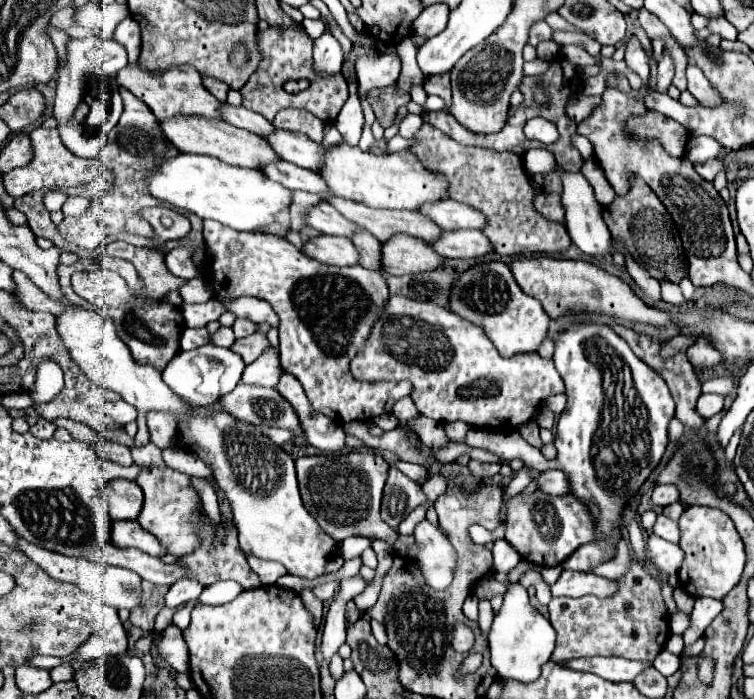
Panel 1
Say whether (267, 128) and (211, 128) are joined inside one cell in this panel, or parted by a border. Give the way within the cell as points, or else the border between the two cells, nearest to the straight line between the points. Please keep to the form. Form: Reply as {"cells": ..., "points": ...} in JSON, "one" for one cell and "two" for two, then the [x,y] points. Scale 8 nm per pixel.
{"cells":"two","points":[[222,119],[235,127],[246,129],[251,131],[251,133],[255,133],[255,135],[265,138]]}

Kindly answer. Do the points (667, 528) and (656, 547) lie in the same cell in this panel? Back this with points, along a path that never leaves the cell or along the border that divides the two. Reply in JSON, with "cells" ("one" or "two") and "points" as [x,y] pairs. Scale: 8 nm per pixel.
{"cells":"two","points":[[652,532],[655,533],[655,535],[658,535],[659,537],[662,537],[663,539],[670,541],[671,543],[679,544]]}

